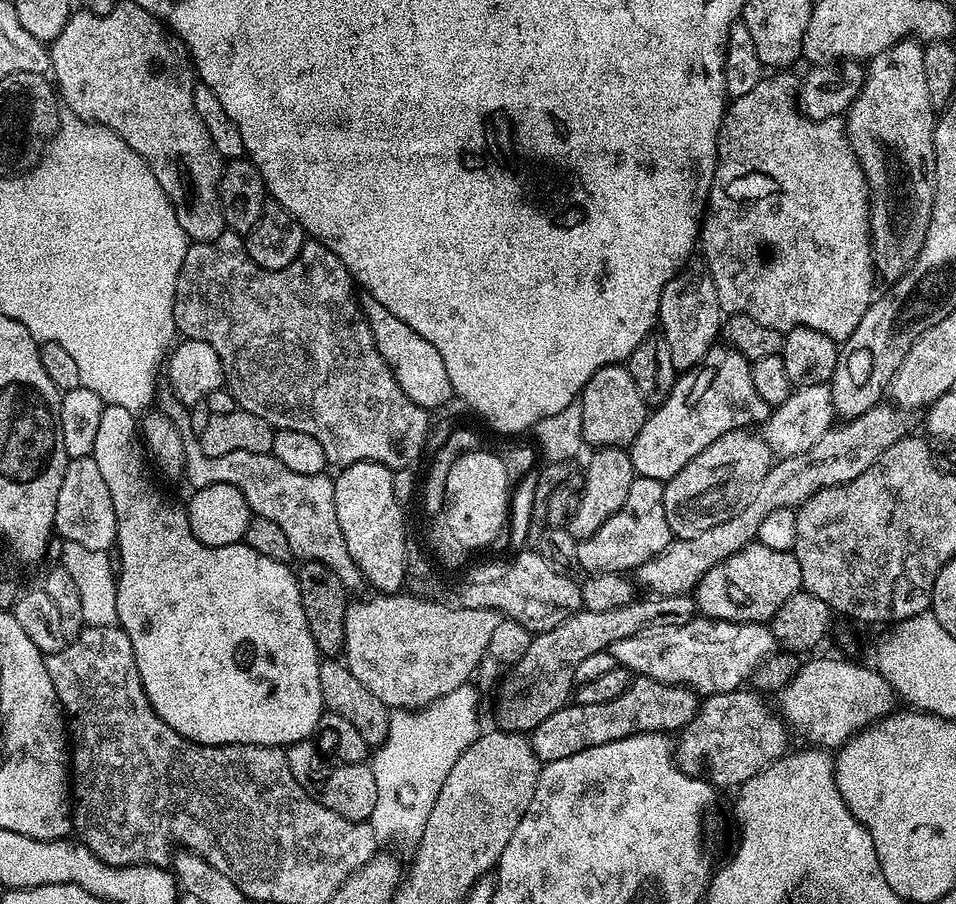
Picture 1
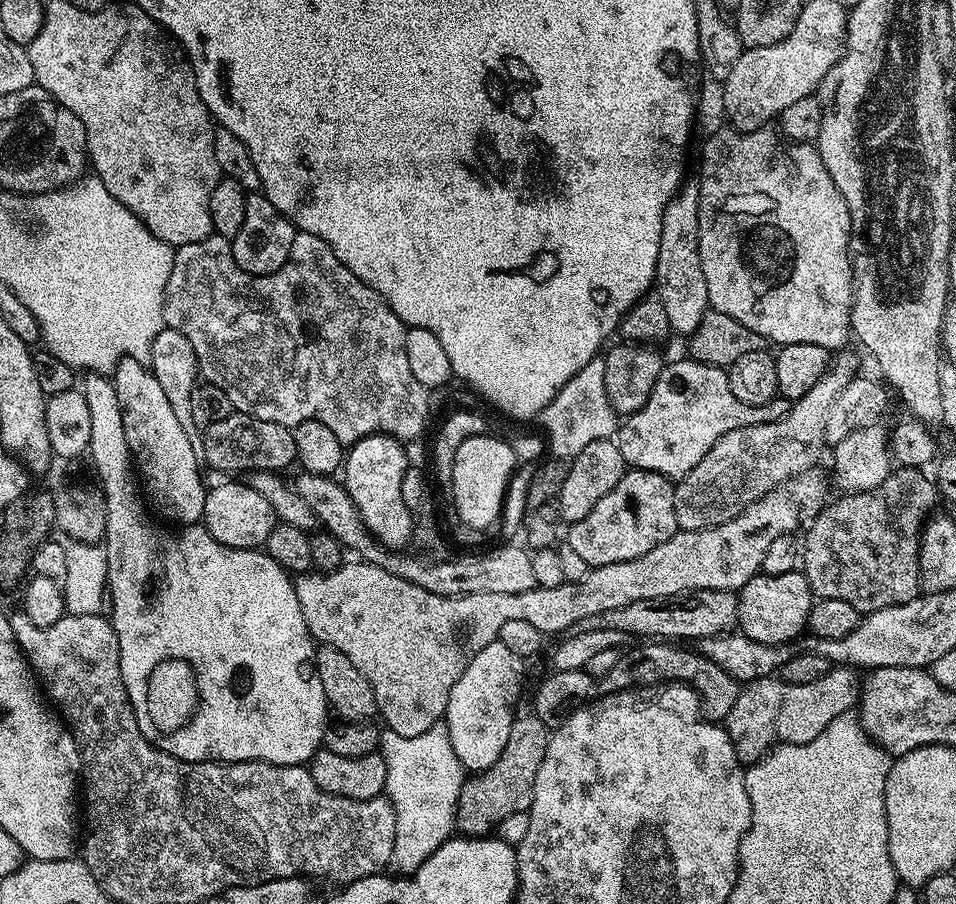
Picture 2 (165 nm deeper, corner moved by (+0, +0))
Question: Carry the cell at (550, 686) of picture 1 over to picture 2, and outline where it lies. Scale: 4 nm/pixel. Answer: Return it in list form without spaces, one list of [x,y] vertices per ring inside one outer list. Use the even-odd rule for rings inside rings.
[[[698,590],[686,596],[667,596],[664,600],[630,602],[630,606],[604,612],[598,620],[603,627],[624,631],[629,638],[659,638],[664,642],[701,642],[708,637],[731,633],[737,627],[738,596],[735,591]]]

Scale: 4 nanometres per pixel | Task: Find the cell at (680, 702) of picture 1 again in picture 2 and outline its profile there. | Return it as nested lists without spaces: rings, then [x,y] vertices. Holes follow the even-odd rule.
[[[640,642],[637,644],[640,644],[637,646],[637,648],[629,647],[627,651],[625,651],[623,654],[620,655],[620,657],[618,658],[618,662],[614,665],[614,667],[611,668],[610,674],[606,674],[605,676],[599,677],[598,688],[599,688],[599,691],[601,688],[602,690],[601,693],[611,694],[614,692],[623,692],[625,690],[635,689],[637,686],[660,686],[663,684],[687,684],[689,688],[695,688],[696,693],[698,693],[698,695],[700,696],[700,707],[702,709],[703,719],[711,720],[713,722],[724,722],[726,720],[727,716],[730,714],[730,710],[732,710],[734,707],[734,702],[737,702],[738,700],[738,696],[742,689],[741,681],[736,680],[726,670],[724,670],[722,666],[712,661],[710,658],[704,656],[699,651],[693,650],[693,652],[691,652],[691,650],[688,649],[691,647],[681,646],[679,643],[676,643],[676,642]]]

